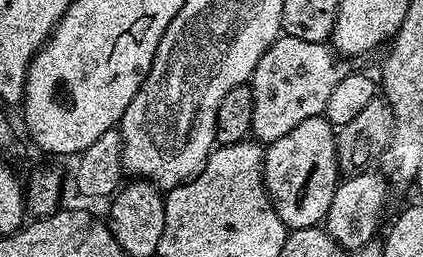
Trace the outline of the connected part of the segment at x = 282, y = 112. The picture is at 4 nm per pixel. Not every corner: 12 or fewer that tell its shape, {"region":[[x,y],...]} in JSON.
{"region":[[282,34],[251,80],[251,135],[275,142],[324,115],[347,67]]}

